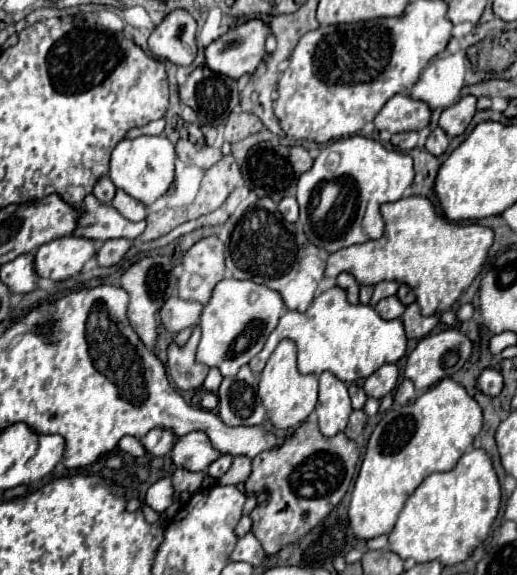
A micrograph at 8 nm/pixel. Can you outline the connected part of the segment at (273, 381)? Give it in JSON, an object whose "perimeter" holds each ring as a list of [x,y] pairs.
{"perimeter":[[[282,339],[272,357],[268,359],[262,379],[258,385],[258,398],[260,398],[270,423],[276,429],[294,429],[314,411],[318,397],[318,377],[316,375],[302,375],[296,369],[296,345],[292,339]]]}

